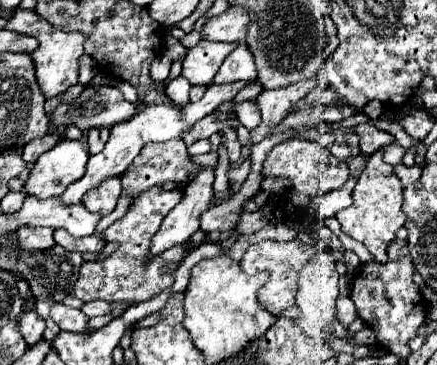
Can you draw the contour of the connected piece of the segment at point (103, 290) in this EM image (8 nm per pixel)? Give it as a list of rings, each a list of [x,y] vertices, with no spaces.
[[[153,187],[145,191],[141,197],[137,197],[137,203],[125,213],[123,219],[115,221],[109,229],[105,229],[105,239],[113,239],[119,243],[119,249],[111,253],[105,261],[89,261],[81,265],[79,279],[75,281],[71,295],[81,301],[129,301],[129,303],[141,303],[145,299],[151,299],[153,295],[165,291],[173,283],[173,275],[165,273],[163,265],[179,263],[183,259],[183,253],[187,253],[187,245],[177,245],[167,249],[165,253],[157,255],[157,259],[151,259],[145,265],[151,237],[159,231],[161,221],[165,215],[179,203],[181,193],[179,191],[165,191],[161,187]]]

